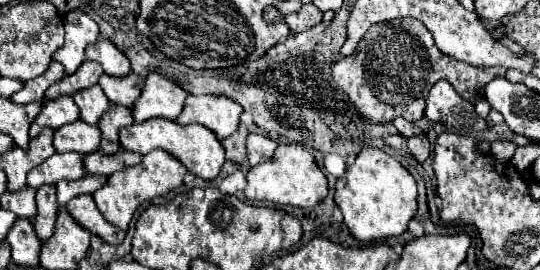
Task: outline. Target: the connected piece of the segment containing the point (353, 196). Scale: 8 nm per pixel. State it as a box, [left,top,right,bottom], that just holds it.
[334,147,418,243]

